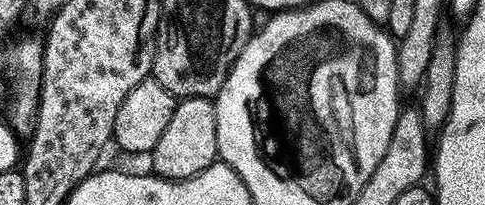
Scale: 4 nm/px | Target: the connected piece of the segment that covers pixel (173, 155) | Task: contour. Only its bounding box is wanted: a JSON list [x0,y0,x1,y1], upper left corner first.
[150,97,217,179]

